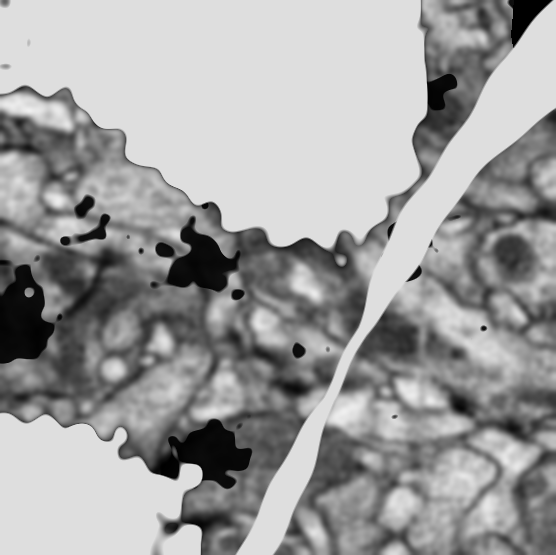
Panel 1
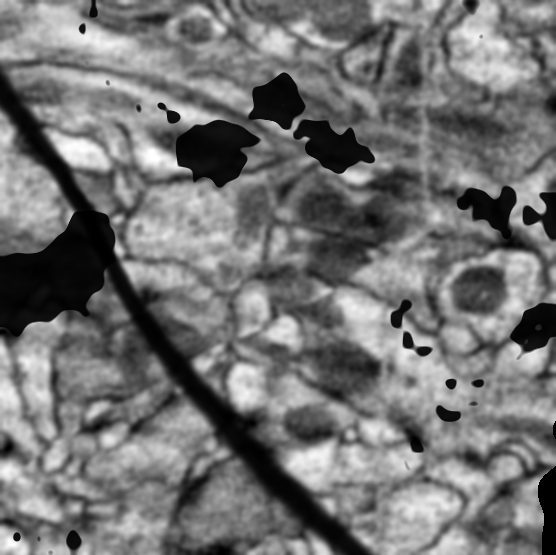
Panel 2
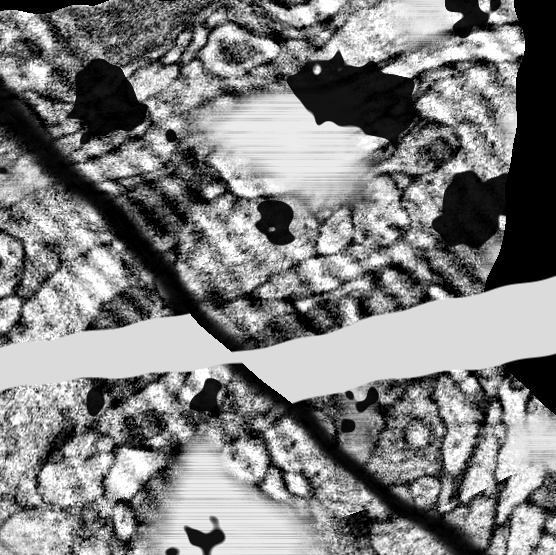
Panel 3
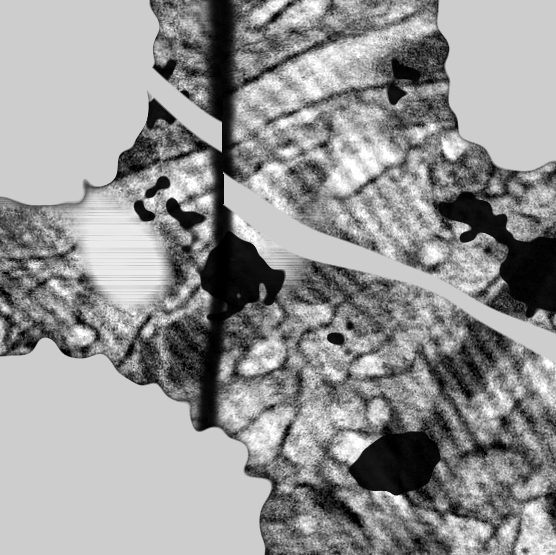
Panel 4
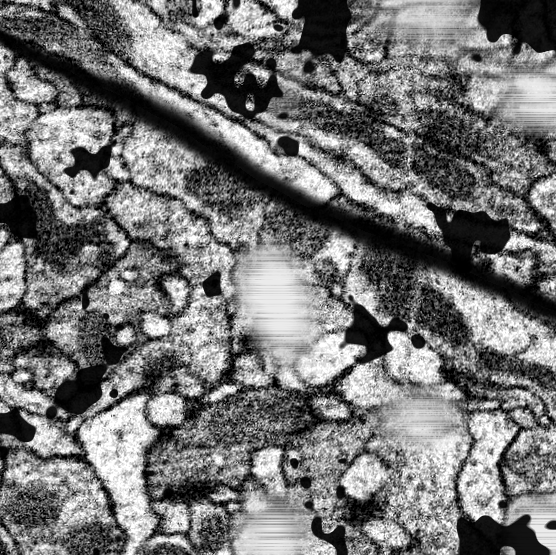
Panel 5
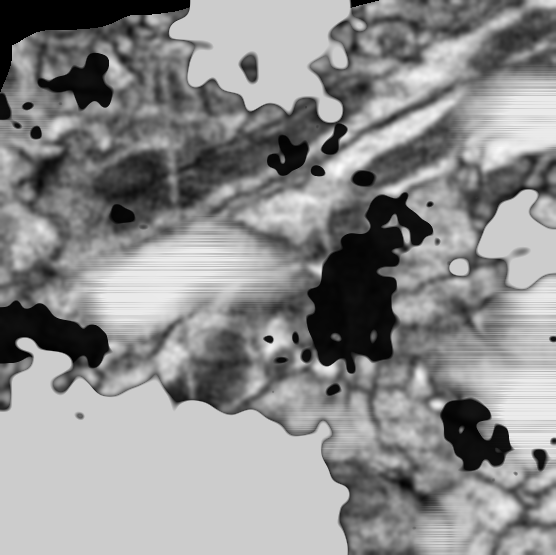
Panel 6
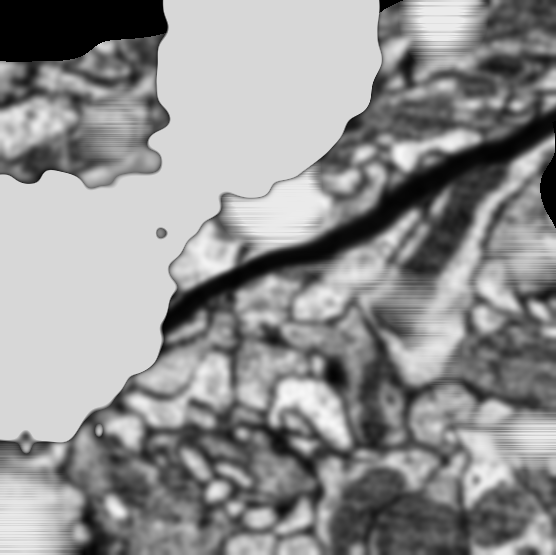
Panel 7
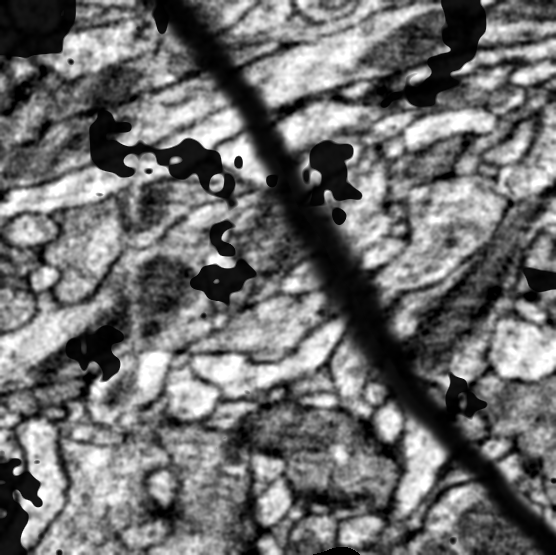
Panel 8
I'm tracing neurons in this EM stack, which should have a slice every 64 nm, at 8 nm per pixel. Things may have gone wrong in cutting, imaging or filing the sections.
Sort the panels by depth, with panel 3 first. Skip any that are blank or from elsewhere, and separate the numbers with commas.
3, 2, 1, 6, 5, 8, 4, 7

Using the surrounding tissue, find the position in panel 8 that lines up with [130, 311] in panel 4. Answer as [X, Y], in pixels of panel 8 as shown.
[99, 250]

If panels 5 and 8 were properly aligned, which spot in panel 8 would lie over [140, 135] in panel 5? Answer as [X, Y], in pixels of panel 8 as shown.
[369, 223]

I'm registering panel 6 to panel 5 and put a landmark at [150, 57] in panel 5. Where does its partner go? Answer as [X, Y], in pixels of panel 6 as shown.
[427, 86]

